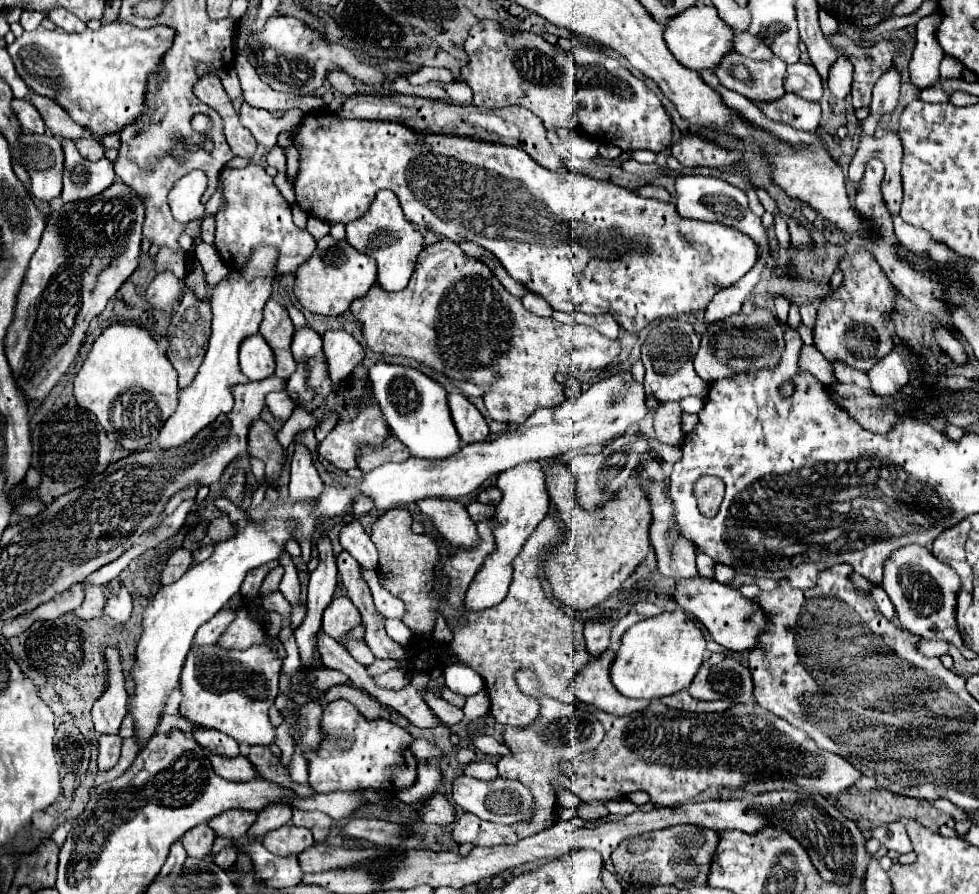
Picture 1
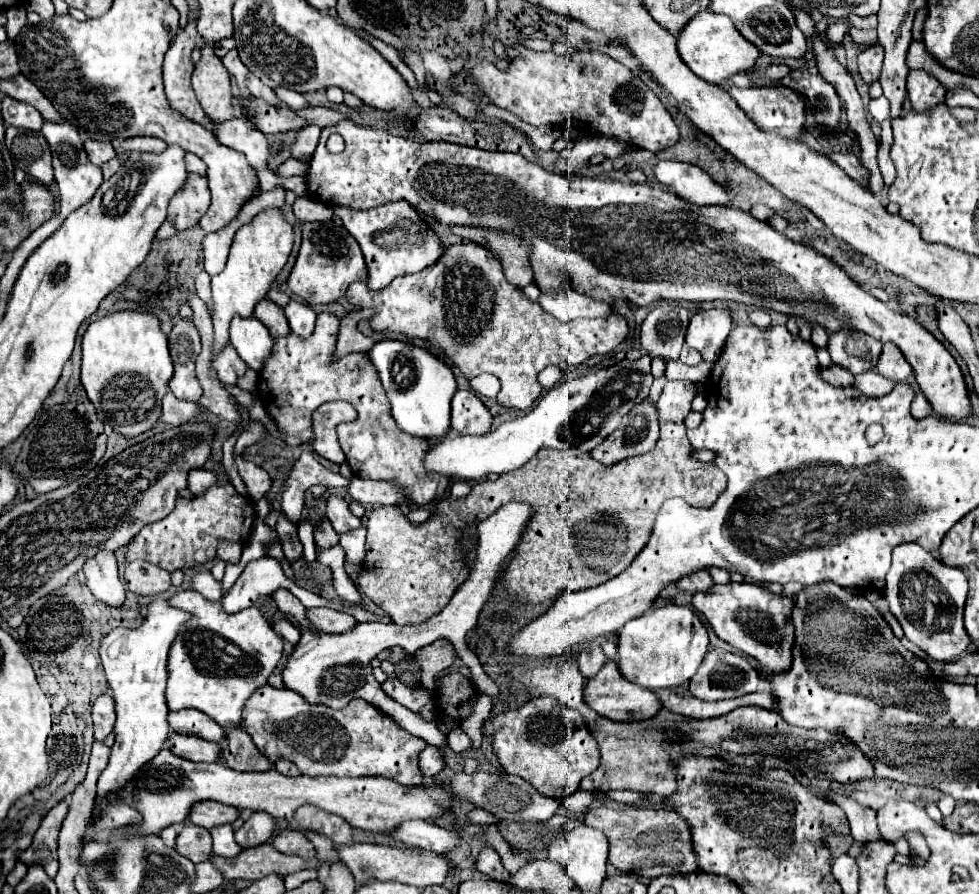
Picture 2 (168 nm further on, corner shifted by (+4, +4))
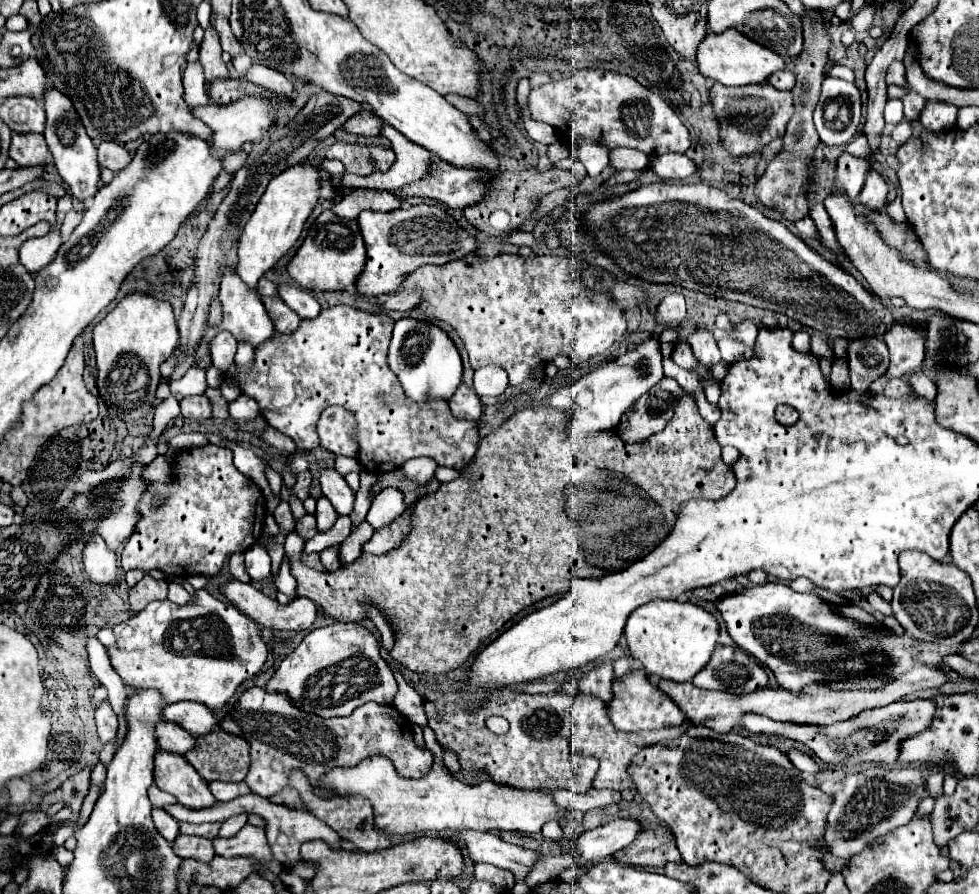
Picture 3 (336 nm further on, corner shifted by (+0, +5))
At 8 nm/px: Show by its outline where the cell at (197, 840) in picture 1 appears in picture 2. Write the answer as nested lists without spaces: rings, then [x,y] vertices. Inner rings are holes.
[[[185,823],[177,835],[177,853],[187,857],[193,863],[207,861],[211,857],[211,837],[207,829],[201,829],[193,823]]]

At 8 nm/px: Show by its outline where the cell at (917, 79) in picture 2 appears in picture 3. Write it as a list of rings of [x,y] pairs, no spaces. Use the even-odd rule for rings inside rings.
[[[925,102],[925,108],[921,110],[919,122],[929,128],[931,132],[943,132],[943,130],[951,130],[957,118],[957,108],[953,104],[947,102]]]

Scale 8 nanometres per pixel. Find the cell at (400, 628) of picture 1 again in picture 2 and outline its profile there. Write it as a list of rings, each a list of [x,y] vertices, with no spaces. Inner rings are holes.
[[[261,557],[261,559],[255,559],[255,561],[249,561],[249,563],[247,563],[247,567],[245,567],[245,569],[243,569],[243,573],[241,573],[241,577],[235,581],[233,589],[227,593],[227,597],[223,597],[223,609],[225,609],[225,611],[229,611],[229,613],[237,613],[237,611],[241,611],[241,609],[251,607],[251,605],[257,601],[257,597],[261,597],[261,595],[271,595],[275,589],[279,588],[286,588],[291,591],[306,608],[330,607],[353,615],[357,622],[360,623],[379,621],[381,623],[388,624],[392,622],[391,617],[388,615],[377,617],[360,605],[348,606],[343,602],[327,600],[313,592],[297,586],[292,580],[287,579],[287,577],[283,575],[283,569],[281,569],[279,561],[277,561],[277,559],[271,559],[271,557]]]

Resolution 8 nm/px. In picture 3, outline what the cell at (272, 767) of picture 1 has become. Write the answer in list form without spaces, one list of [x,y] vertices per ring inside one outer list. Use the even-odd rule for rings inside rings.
[[[221,728],[197,738],[197,748],[187,752],[185,758],[207,782],[241,782],[251,764],[247,740],[223,732]]]

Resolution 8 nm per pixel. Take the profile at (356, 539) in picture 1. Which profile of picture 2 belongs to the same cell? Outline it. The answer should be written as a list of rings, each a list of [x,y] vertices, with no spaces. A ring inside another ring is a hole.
[[[329,495],[327,499],[327,517],[337,533],[347,533],[351,529],[357,529],[361,525],[361,519],[357,519],[351,511],[349,505],[343,497],[339,495]]]

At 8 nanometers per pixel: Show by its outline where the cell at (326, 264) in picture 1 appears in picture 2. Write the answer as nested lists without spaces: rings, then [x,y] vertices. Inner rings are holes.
[[[333,221],[321,223],[305,223],[303,227],[303,243],[293,265],[293,271],[287,279],[289,289],[301,297],[307,305],[325,305],[345,297],[345,291],[355,281],[367,281],[367,265],[363,261],[363,253],[359,243],[347,233],[345,227],[335,227]]]

